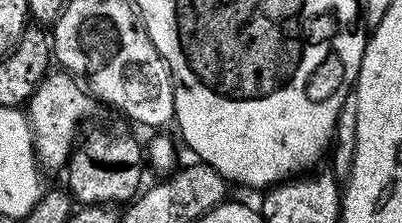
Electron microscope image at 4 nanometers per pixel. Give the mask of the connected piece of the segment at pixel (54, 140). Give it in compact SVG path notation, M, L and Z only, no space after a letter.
M51 70L42 79L40 86L36 86L30 103L24 108L34 135L35 153L41 167L47 173L48 171L61 173L69 165L70 153L74 151L80 136L78 127L94 112L94 105L96 105L94 96L82 84L81 88L77 82L79 83L65 70Z

